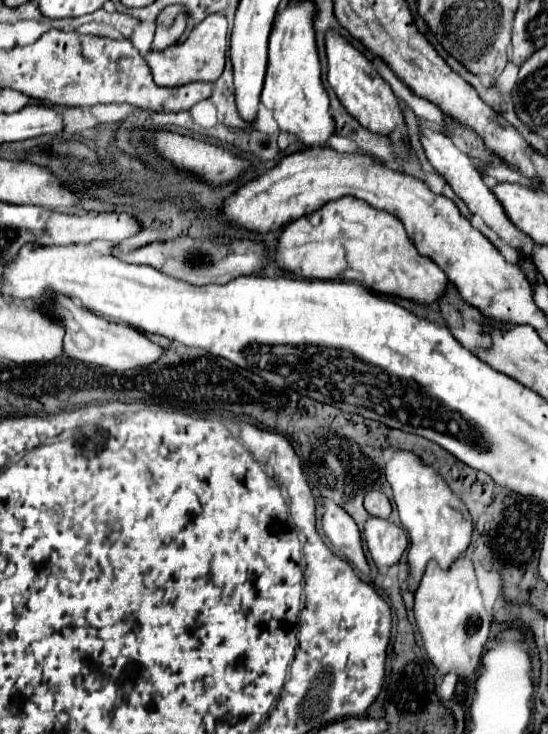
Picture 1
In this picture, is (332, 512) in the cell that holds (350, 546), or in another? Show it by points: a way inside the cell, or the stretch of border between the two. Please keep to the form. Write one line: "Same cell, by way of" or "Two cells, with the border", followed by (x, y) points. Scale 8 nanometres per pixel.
Same cell, by way of (341, 517)

